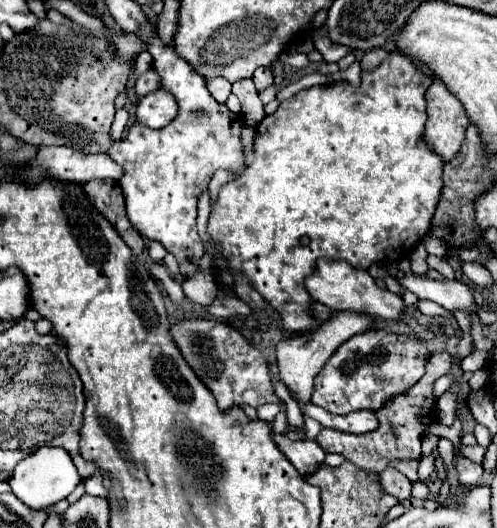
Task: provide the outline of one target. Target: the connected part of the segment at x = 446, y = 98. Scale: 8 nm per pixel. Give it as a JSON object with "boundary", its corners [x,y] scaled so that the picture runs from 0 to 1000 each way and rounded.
{"boundary":[[[873,150],[873,157],[861,165],[857,195],[861,229],[853,263],[881,294],[893,297],[893,305],[905,305],[922,290],[942,241],[934,203],[926,203],[922,188],[885,150]]]}

